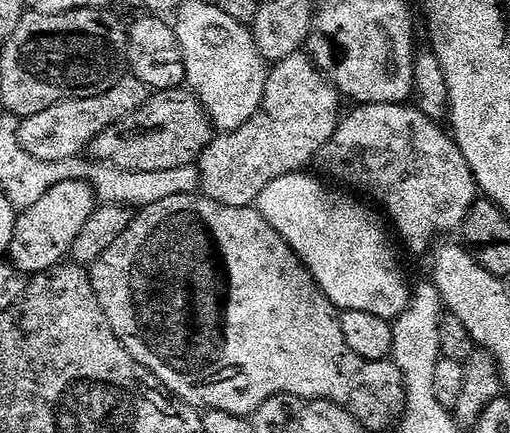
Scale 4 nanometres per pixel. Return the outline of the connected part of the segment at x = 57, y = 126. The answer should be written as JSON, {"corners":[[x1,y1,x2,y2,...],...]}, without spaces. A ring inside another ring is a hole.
{"corners":[[132,76,122,77,107,91,94,98,66,98,35,116,20,119,17,124,17,144,35,160,62,162,76,158,107,127,113,126,121,118,133,114,151,96,149,87]]}

